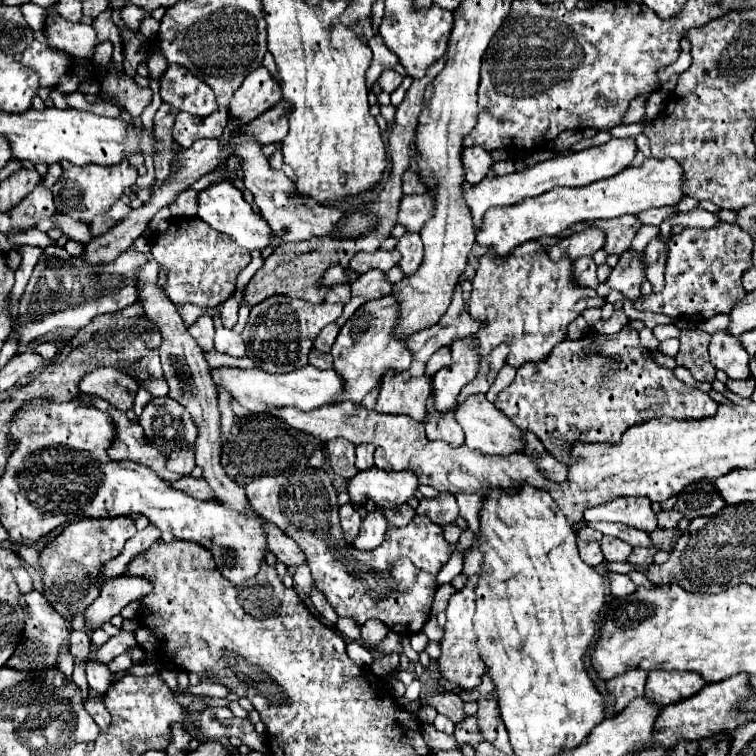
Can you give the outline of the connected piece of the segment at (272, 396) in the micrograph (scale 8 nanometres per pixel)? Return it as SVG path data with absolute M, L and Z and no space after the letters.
M314 366L300 368L298 372L288 374L268 374L258 368L210 368L212 380L216 388L224 388L234 400L238 400L248 412L260 414L274 408L286 408L294 406L298 410L314 410L318 406L334 402L334 396L342 390L342 378L332 370L318 370Z

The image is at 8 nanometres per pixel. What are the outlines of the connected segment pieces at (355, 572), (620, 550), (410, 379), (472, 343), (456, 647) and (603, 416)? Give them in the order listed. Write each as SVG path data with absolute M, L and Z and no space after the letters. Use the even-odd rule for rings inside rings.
M316 468L296 474L260 476L246 486L246 494L250 506L262 518L274 522L302 548L310 564L314 584L326 594L338 616L352 618L358 626L362 626L370 618L378 618L400 636L414 636L422 630L430 616L430 606L438 588L438 572L454 552L466 556L474 540L474 532L466 528L460 540L456 544L450 544L442 536L442 526L434 524L426 516L414 516L402 528L390 526L386 530L384 542L374 552L358 552L342 542L342 530L334 526L334 520L338 520L338 494L330 482L330 476L324 470ZM400 556L408 556L418 570L416 582L404 592L398 592L398 584L394 586L394 580L388 578L388 568L392 568ZM378 568L384 570L376 574Z
M604 536L602 538L602 552L604 552L604 558L606 560L616 560L616 562L626 562L626 556L630 556L632 552L632 546L618 540L618 538L612 538L612 536Z
M412 362L406 372L390 374L380 386L376 412L404 414L416 422L426 418L426 400L430 396L430 378L424 374L424 364Z
M458 338L452 342L452 364L434 376L434 404L438 412L454 408L460 388L474 380L480 364L477 347L475 338Z
M470 576L466 586L454 594L448 602L446 608L446 626L444 626L444 638L440 642L442 654L438 658L438 672L442 674L442 678L446 678L448 682L452 682L456 688L460 690L472 690L474 686L478 686L482 682L482 676L486 672L486 664L476 648L476 632L472 628L472 618L474 618L474 588L476 588L478 578Z
M624 326L618 334L610 334L610 336L598 332L586 332L578 340L564 340L562 344L558 344L558 348L554 348L546 364L526 364L526 368L520 368L516 372L514 382L502 390L502 396L498 394L494 404L502 412L506 412L506 416L514 424L518 424L518 428L526 432L534 432L544 444L544 448L558 462L566 466L578 462L578 458L572 456L572 446L578 442L616 444L630 426L644 424L654 416L666 414L678 420L708 418L714 416L718 410L718 404L706 392L686 386L682 380L674 376L670 368L656 364L652 360L652 352L648 352L640 344L638 332L630 326ZM602 362L612 362L614 374L602 376Z

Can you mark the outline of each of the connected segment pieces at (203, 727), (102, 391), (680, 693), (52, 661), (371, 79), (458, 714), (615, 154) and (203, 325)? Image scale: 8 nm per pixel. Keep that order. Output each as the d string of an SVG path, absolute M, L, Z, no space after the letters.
M228 706L224 708L206 708L200 714L198 734L206 738L230 738L236 736L246 744L250 750L268 752L266 740L254 730L254 724L248 718L236 718Z
M98 368L82 378L80 392L100 396L114 408L128 412L134 408L138 382L122 374L118 368Z
M648 672L646 698L654 704L668 706L694 696L704 688L704 680L696 672Z
M36 590L26 592L26 594L20 594L18 596L18 602L24 608L24 614L26 614L24 638L20 640L18 648L14 650L14 654L6 662L6 666L8 668L14 668L14 670L20 670L20 672L40 672L40 670L56 668L58 666L60 648L64 648L64 646L70 644L70 632L68 632L66 620L58 612L54 612L46 604L46 598L40 592L36 592Z
M380 36L370 38L368 46L370 46L374 58L372 58L372 64L370 64L368 72L366 72L366 86L372 90L372 84L378 80L378 76L380 76L384 70L390 70L398 60L396 60L394 54L390 54L388 48L384 48Z
M448 692L448 694L430 694L430 696L424 696L420 700L424 706L426 704L432 704L440 714L448 716L452 722L462 722L466 718L466 712L464 712L464 702L458 694L454 692Z
M610 138L606 144L600 146L592 146L568 156L556 156L544 162L538 162L530 168L524 168L522 172L514 172L510 176L496 176L496 178L486 178L480 184L466 188L464 190L464 198L470 206L472 218L474 218L474 226L480 228L482 226L482 216L488 208L494 206L512 206L524 198L532 198L532 196L540 196L556 186L586 186L604 178L610 178L618 172L622 172L624 168L630 166L630 162L636 156L636 138Z
M200 316L198 322L188 328L188 332L192 334L192 338L198 342L202 350L208 352L214 348L214 322L210 316Z

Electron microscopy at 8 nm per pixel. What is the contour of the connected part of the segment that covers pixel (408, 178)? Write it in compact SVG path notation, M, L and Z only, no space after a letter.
M406 170L402 176L402 190L404 194L424 194L426 192L426 188L418 182L416 172L410 172L410 170Z

